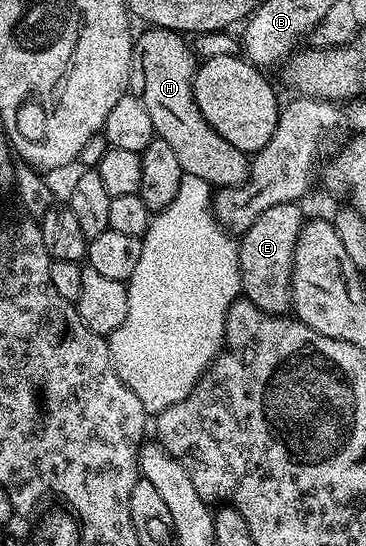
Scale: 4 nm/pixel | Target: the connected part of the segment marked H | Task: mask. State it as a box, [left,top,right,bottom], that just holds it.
[131,27,253,188]

